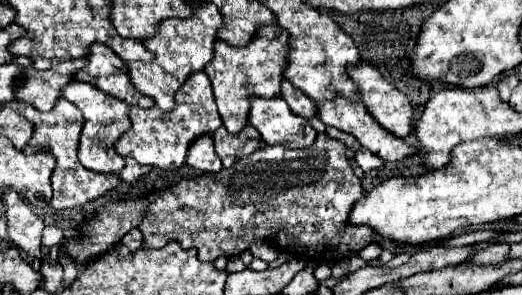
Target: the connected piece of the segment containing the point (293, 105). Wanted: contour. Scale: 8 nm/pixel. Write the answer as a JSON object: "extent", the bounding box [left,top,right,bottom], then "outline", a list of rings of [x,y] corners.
{"extent":[280,79,316,117],"outline":[[[286,79],[282,81],[282,91],[280,97],[290,105],[290,109],[300,115],[300,117],[314,117],[316,115],[316,103],[312,99],[308,99],[298,87],[292,87],[292,83],[288,83]]]}

